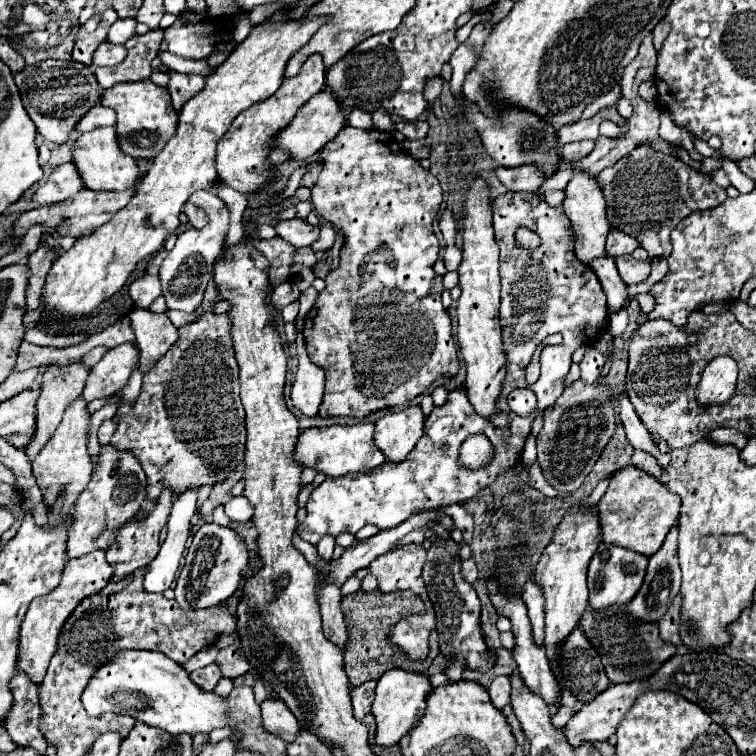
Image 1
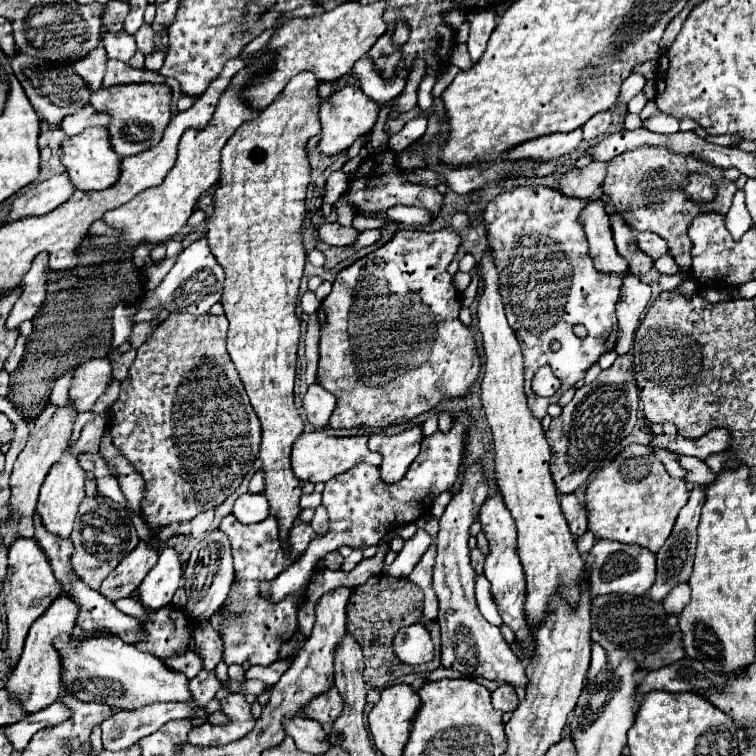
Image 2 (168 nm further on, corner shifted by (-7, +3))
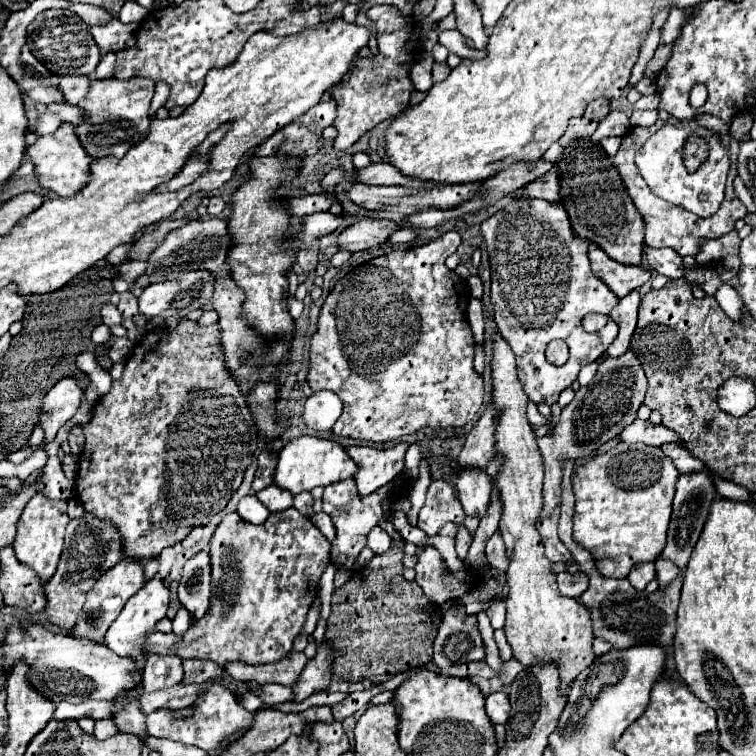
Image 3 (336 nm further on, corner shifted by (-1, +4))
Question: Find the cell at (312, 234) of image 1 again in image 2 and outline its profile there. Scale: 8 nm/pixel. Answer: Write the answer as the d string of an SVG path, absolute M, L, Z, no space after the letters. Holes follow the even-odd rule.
M325 222L321 226L317 226L317 236L321 242L329 244L329 246L347 246L353 244L357 238L357 230L353 228L343 228L339 222Z

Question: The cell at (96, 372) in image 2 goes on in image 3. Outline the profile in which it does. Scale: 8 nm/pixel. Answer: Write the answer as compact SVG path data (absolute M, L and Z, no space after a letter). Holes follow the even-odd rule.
M73 377L61 379L47 391L39 415L39 425L45 431L45 443L51 443L57 429L75 415L75 411L79 409L81 393L83 391Z

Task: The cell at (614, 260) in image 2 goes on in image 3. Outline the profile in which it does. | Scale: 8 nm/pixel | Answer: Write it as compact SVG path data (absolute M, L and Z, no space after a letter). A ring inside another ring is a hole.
M593 243L589 247L589 259L593 273L597 273L597 277L601 277L601 281L605 281L605 285L609 285L609 289L617 297L625 297L625 293L639 289L645 281L651 279L651 271L647 267L641 265L641 269L635 269L617 263L611 257L607 257L607 253L599 245Z

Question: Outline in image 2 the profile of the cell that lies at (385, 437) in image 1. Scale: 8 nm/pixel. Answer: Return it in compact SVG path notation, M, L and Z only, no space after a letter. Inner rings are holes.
M421 424L393 436L371 434L369 448L383 454L383 462L379 470L385 482L395 482L405 476L407 468L411 466L411 462L417 458L421 450L421 440L423 440Z

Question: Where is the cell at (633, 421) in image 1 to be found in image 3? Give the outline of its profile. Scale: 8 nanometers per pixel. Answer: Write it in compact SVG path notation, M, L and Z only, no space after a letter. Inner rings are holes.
M715 475L713 476L713 482L719 496L736 501L751 501L752 496L750 492L732 481L721 479Z

